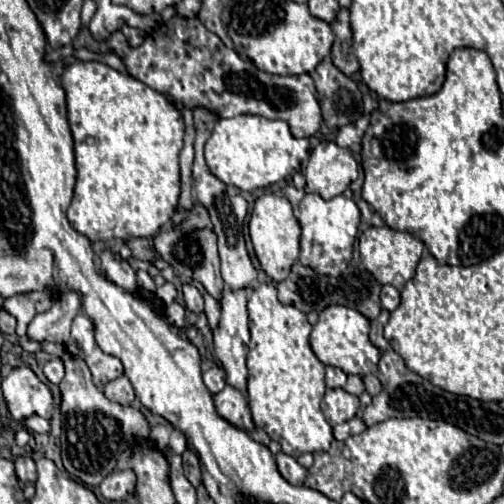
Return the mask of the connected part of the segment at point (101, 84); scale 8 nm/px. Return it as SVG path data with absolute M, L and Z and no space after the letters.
M97 61L69 65L61 75L61 85L67 93L67 115L77 161L75 195L67 209L71 225L91 241L111 241L111 237L151 239L175 213L181 193L179 151L183 149L185 135L181 111L177 111L165 95L147 87L139 79Z

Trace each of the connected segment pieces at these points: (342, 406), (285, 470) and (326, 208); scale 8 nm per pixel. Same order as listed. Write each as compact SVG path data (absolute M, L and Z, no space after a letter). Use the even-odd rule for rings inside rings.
M327 389L323 397L323 413L331 425L349 421L359 411L359 399L345 389Z
M280 452L275 456L275 459L279 472L287 481L291 481L295 485L304 483L308 471L294 457Z
M305 195L299 205L299 225L301 225L301 257L299 261L307 267L313 267L313 271L323 275L341 275L353 253L353 243L359 227L359 209L357 205L337 195L329 201L321 199L319 195Z

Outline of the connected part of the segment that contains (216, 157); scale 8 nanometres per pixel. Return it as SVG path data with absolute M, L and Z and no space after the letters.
M237 115L219 119L213 135L205 143L205 161L209 171L225 185L235 185L243 192L252 192L273 185L293 171L309 157L309 139L291 135L289 125L281 119L265 119L259 115Z

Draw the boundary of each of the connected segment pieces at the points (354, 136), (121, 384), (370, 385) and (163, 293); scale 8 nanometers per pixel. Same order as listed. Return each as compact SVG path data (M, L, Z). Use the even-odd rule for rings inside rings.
M363 115L355 123L349 123L345 127L339 127L337 137L335 137L335 143L339 147L351 147L353 143L359 143L361 137L363 137L363 133L365 133L365 129L367 129L367 125L369 125L369 117Z
M123 375L123 377L117 377L113 381L109 381L105 385L105 395L119 403L119 405L131 405L131 401L135 399L135 393L133 393L133 387L129 383L129 379Z
M367 375L367 377L363 377L363 383L365 383L367 393L369 393L371 397L379 395L379 393L381 393L381 389L383 389L383 385L381 385L381 381L379 381L379 377L377 377L377 375Z
M166 282L164 285L158 287L155 292L156 300L165 306L174 302L177 294L175 286L170 282Z

